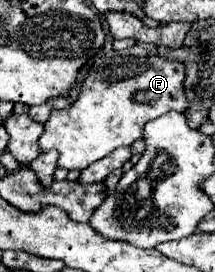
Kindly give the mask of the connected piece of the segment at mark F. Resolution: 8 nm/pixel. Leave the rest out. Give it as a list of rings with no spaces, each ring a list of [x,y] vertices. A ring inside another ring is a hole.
[[[135,45],[123,51],[107,51],[103,59],[89,67],[77,99],[67,109],[53,109],[39,139],[39,151],[59,151],[59,167],[83,171],[91,163],[107,157],[117,147],[141,139],[143,125],[167,111],[185,111],[183,95],[185,67],[179,61],[167,61]]]

